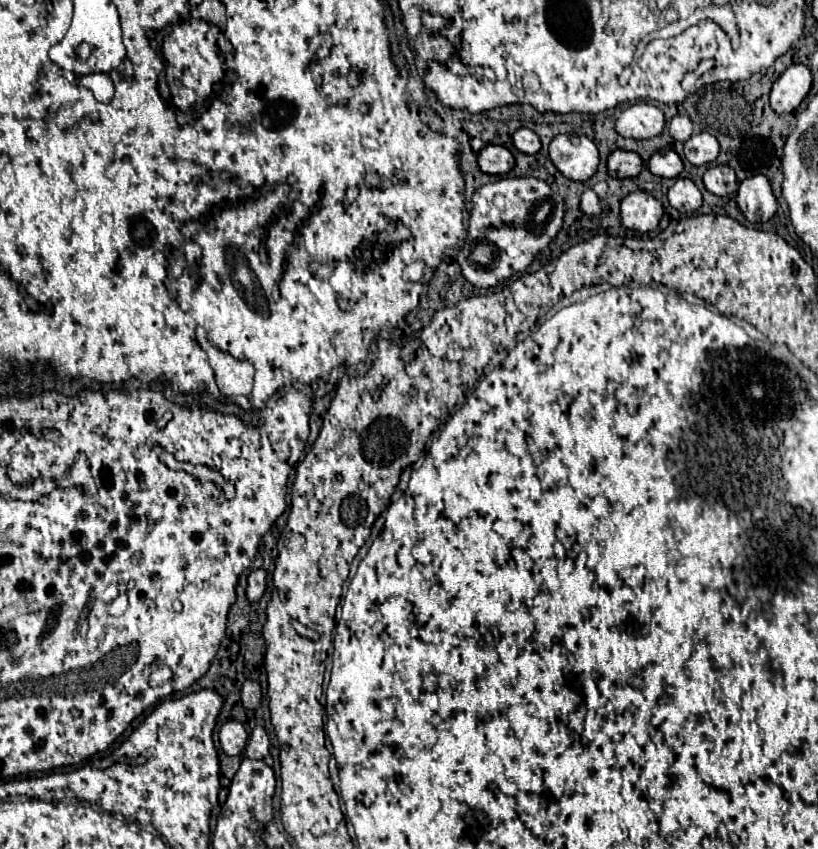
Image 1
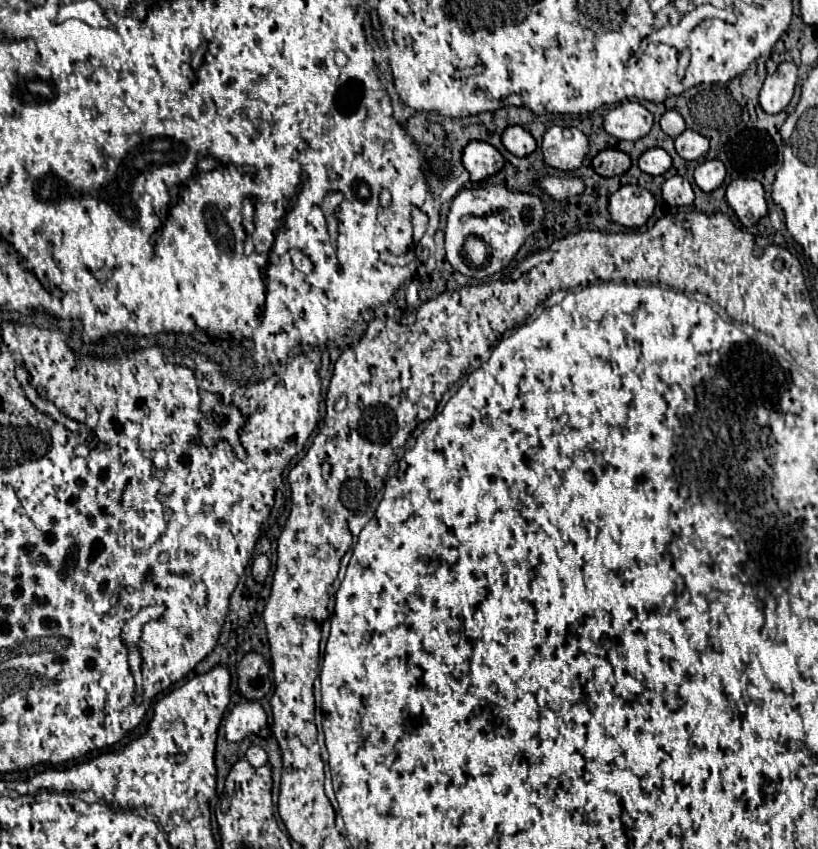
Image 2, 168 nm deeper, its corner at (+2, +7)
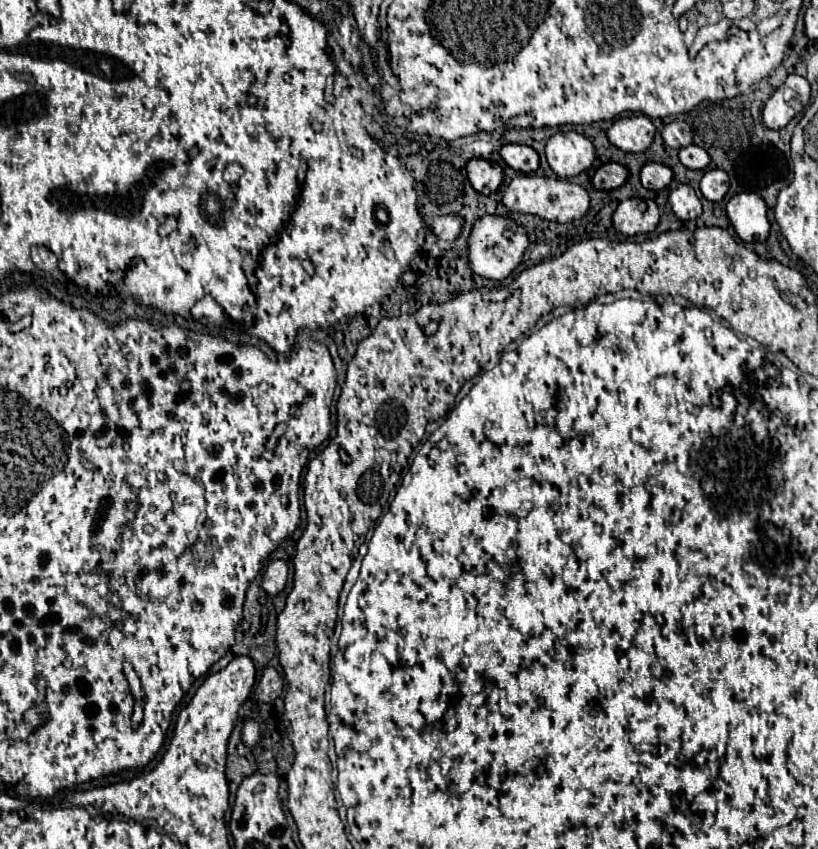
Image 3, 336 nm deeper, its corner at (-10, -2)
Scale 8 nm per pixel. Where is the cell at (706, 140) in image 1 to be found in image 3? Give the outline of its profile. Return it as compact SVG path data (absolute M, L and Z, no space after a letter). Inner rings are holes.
M691 144L679 150L679 162L689 170L703 170L709 164L709 154L703 148Z

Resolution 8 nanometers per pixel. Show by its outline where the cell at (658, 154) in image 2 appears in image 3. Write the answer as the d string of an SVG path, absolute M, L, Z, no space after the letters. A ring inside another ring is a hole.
M649 162L649 164L645 164L641 168L639 180L641 180L643 188L647 188L647 190L663 190L663 188L667 188L671 184L673 172L671 172L671 168L663 166L663 164Z

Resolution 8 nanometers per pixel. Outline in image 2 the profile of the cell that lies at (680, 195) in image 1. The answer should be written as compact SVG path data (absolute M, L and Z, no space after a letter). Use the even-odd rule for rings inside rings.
M673 175L671 179L665 181L663 199L665 199L669 205L683 207L683 205L693 205L695 193L693 193L693 187L691 187L691 183L689 183L687 179L683 179L681 175Z

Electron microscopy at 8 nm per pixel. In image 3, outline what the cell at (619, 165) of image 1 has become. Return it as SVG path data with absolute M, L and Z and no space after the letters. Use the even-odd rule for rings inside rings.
M609 162L595 170L595 174L591 176L591 184L597 190L615 190L625 184L627 176L629 176L629 170L623 164Z

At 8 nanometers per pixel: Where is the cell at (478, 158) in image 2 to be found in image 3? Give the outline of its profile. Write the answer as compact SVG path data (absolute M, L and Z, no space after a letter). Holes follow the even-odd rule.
M473 158L467 162L465 166L467 170L467 178L471 182L471 186L479 192L479 194L493 194L499 190L499 186L503 184L503 170L499 164L483 160L483 158Z

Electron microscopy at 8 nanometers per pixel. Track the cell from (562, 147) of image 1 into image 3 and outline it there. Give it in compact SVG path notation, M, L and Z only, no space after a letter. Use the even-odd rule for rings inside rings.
M557 132L547 140L545 156L557 176L573 178L591 168L595 148L591 140L577 132Z

